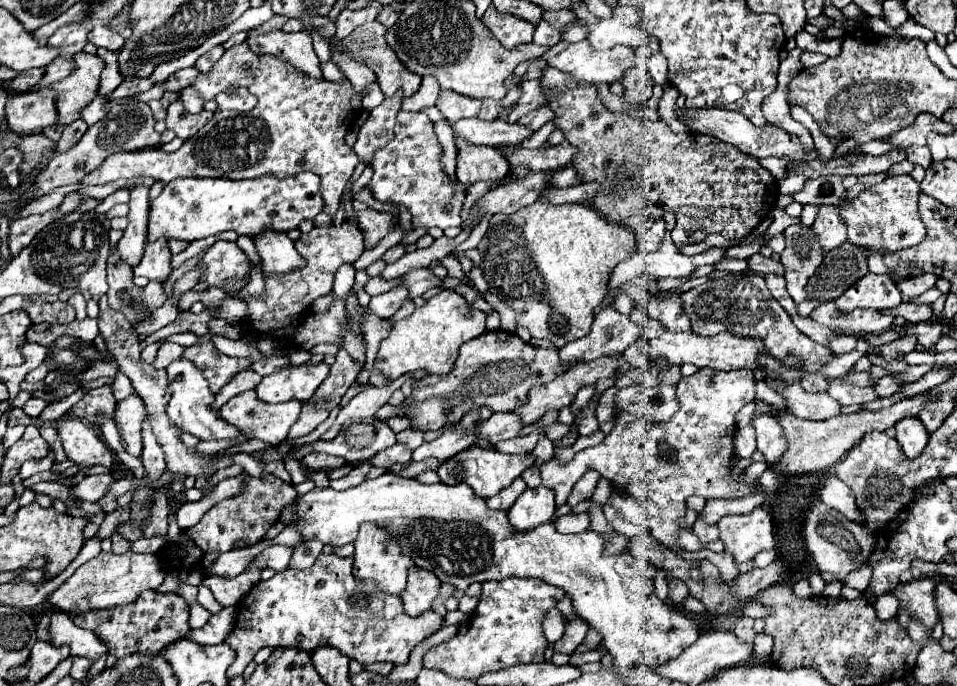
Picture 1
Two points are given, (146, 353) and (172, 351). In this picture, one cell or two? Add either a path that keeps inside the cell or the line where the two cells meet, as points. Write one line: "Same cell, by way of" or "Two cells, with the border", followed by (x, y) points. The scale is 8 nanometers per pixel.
Two cells, with the border (151, 365), (156, 359), (157, 351), (159, 350), (160, 346), (166, 341)

